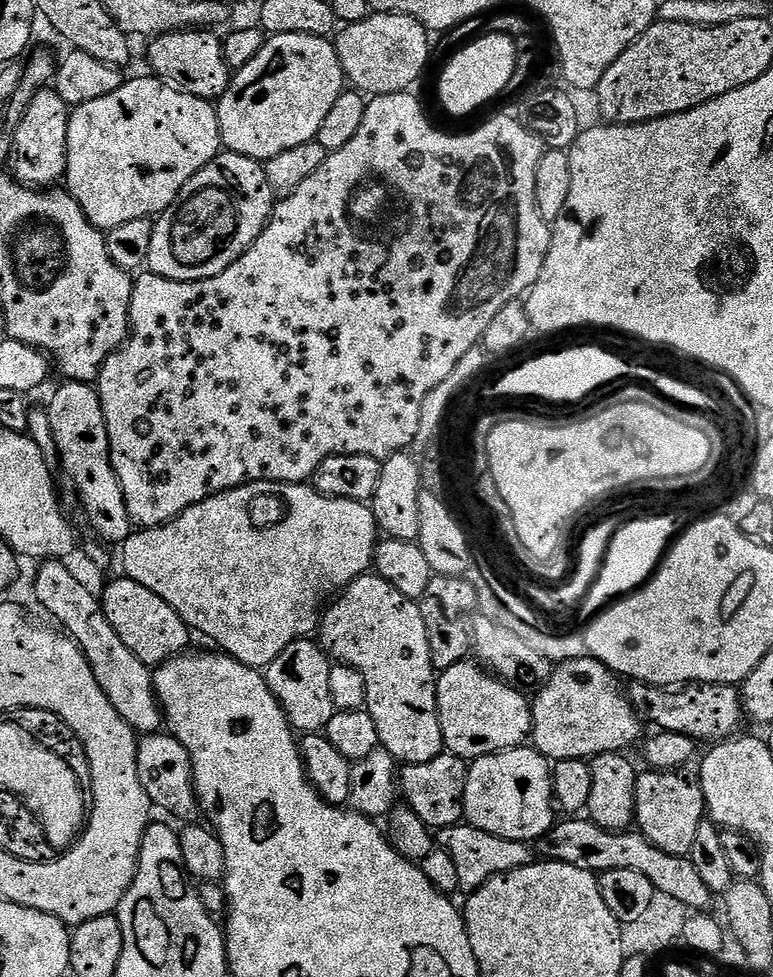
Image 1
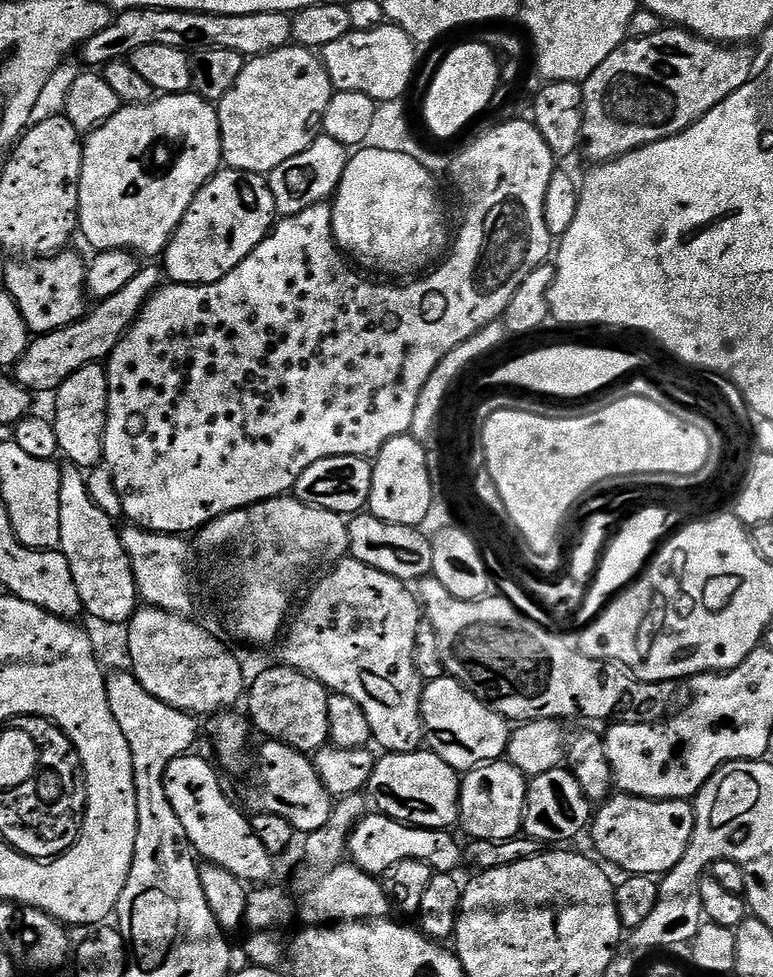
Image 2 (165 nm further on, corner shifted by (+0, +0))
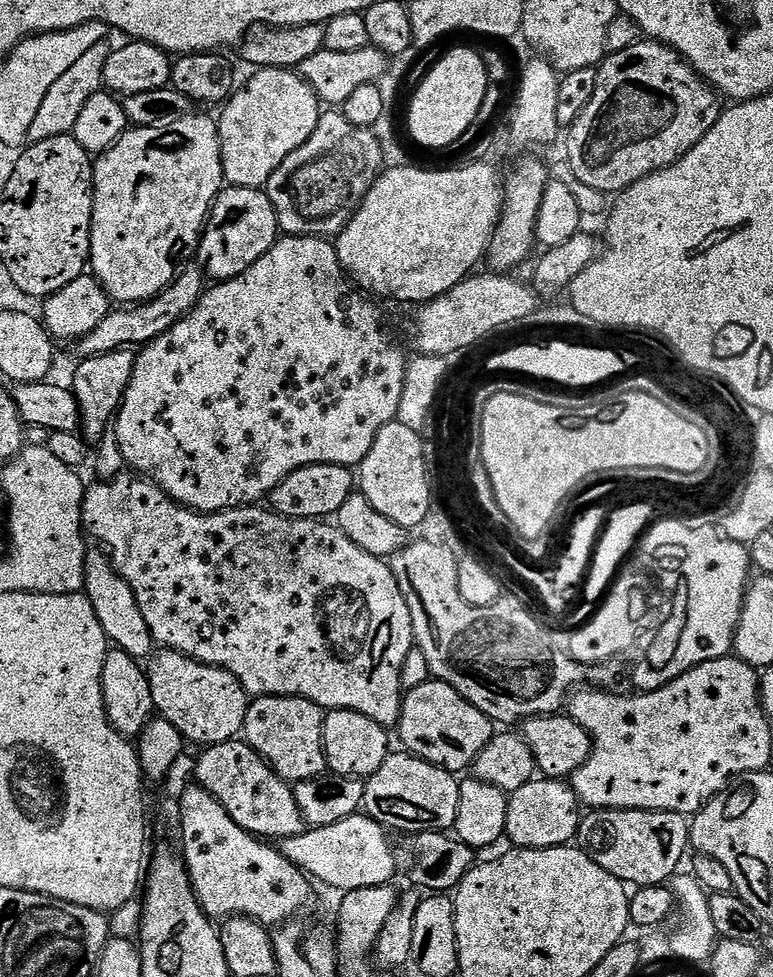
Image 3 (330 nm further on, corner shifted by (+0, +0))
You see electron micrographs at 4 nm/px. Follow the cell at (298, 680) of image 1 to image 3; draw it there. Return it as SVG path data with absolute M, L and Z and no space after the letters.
M257 696L246 710L242 739L256 751L283 780L313 780L325 775L328 759L322 742L325 709L297 696Z

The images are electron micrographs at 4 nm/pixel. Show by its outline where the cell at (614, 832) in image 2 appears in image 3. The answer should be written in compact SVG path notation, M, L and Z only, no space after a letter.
M606 808L592 810L581 819L578 833L578 844L606 874L614 874L614 878L623 880L628 886L647 886L664 884L677 875L680 859L684 851L690 848L690 824L687 819L673 812L643 812L633 808Z

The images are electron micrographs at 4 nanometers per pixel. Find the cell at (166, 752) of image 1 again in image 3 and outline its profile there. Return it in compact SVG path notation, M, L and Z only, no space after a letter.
M191 787L178 796L178 836L184 839L182 859L204 913L216 922L230 916L248 916L265 926L279 926L300 914L296 912L302 911L312 896L313 885L306 873L290 863L279 847L242 830L214 794Z

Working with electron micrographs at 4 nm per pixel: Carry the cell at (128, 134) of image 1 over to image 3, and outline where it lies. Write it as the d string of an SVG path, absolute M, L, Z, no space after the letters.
M189 114L154 128L129 127L110 150L95 157L90 272L106 290L109 301L117 305L131 306L154 299L163 288L172 285L176 273L191 265L200 251L200 236L208 223L208 214L226 181L220 161L217 121L213 117L211 120L208 116L196 115Z

